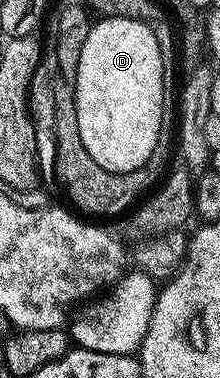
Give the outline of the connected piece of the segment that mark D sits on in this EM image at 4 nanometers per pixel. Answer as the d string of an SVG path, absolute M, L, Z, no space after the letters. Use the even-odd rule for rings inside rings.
M126 16L124 18L104 18L94 21L89 27L89 35L83 44L83 52L79 56L77 69L77 119L79 120L79 136L83 136L83 148L91 152L91 160L99 164L110 175L129 174L132 170L140 170L145 162L157 150L157 141L161 138L161 125L165 122L165 58L161 41L155 36L152 25L141 22L137 18Z

